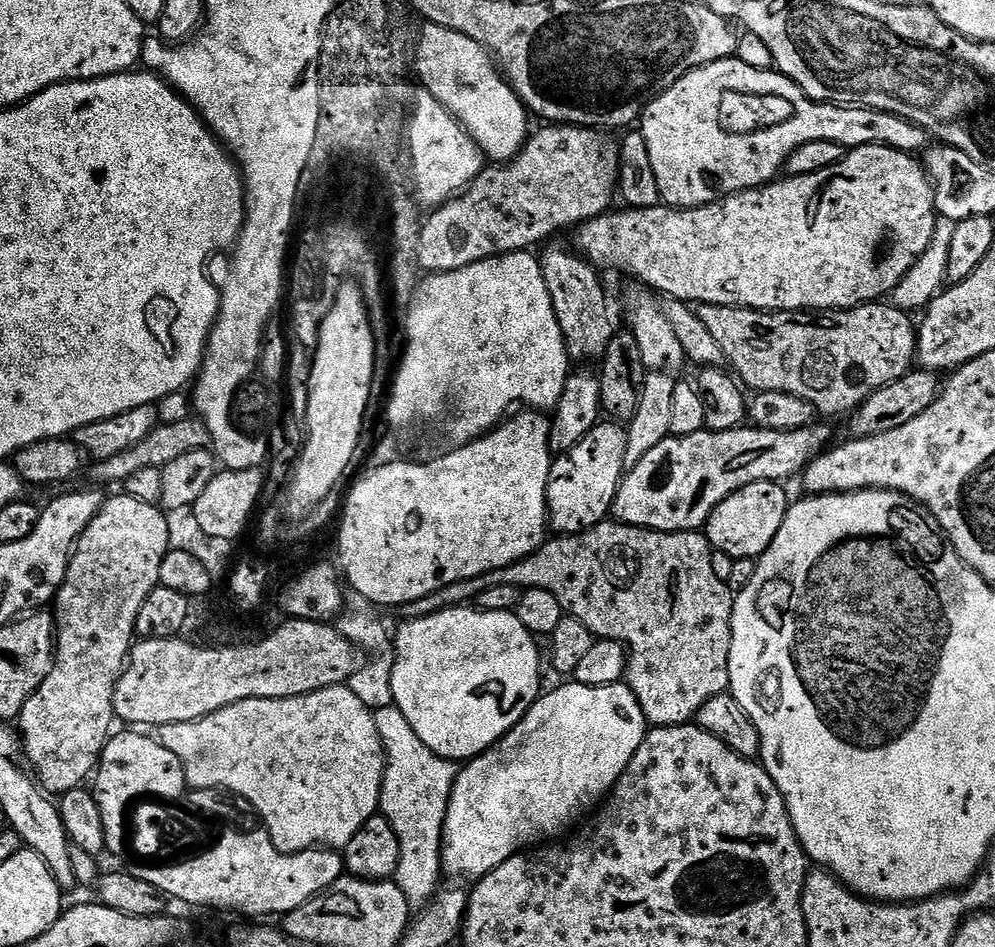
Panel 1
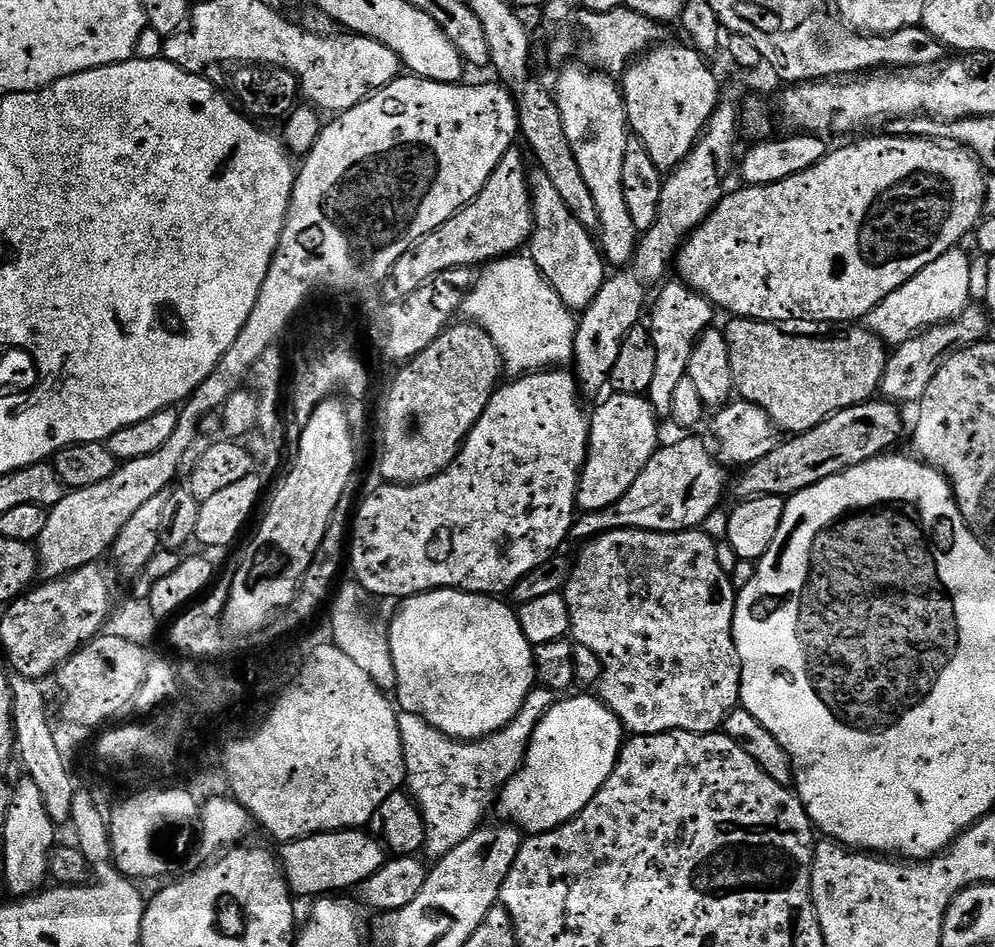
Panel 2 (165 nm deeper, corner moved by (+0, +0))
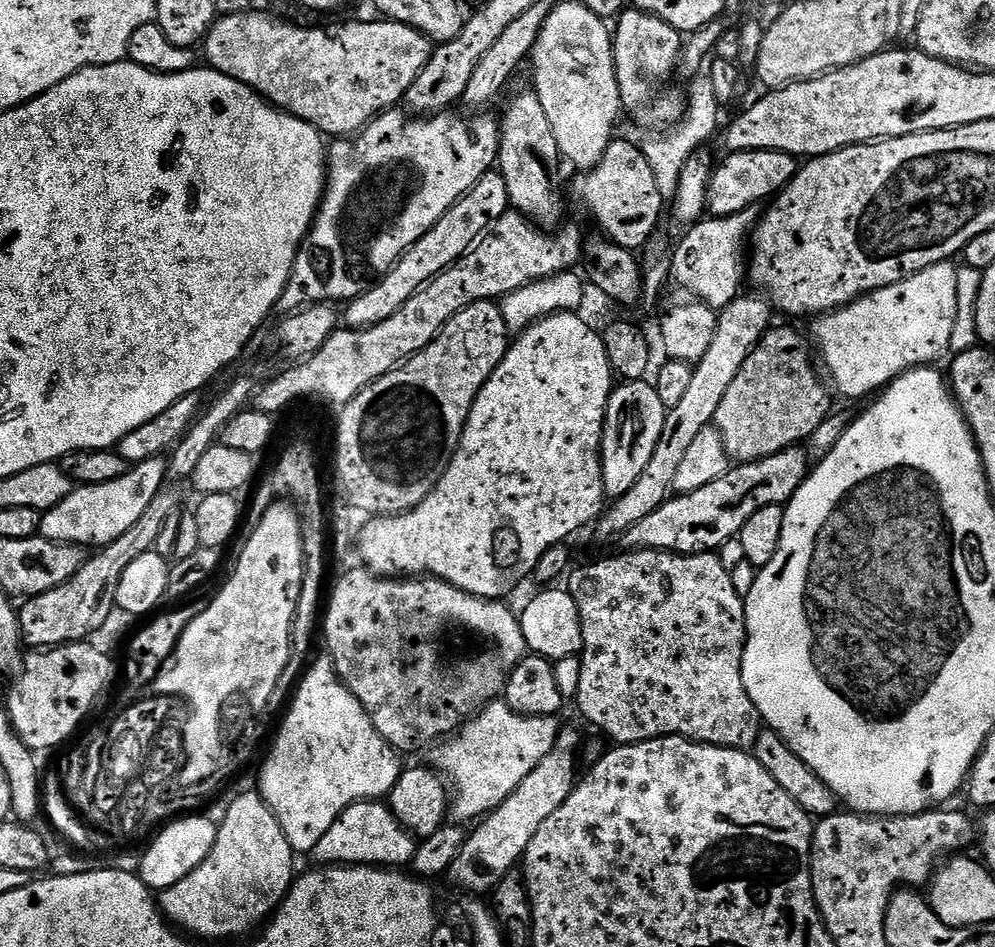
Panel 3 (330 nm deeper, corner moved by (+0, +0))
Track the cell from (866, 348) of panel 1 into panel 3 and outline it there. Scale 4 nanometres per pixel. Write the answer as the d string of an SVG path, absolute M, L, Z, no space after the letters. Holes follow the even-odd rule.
M769 327L746 358L746 362L742 362L738 378L730 382L730 390L726 390L725 396L722 397L722 406L718 406L714 427L722 434L722 442L729 461L736 464L749 464L755 460L770 458L787 448L803 445L830 415L831 408L828 407L831 406L832 400L828 397L829 389L825 381L823 379L820 381L816 377L816 368L812 365L814 352L810 347L809 337L805 333L804 337L802 333L795 332L792 328L776 327Z

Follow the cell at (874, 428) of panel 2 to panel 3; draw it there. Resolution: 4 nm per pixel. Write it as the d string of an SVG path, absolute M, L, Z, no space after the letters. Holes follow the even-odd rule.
M797 446L794 448L787 448L782 450L778 454L774 454L770 458L762 458L761 460L755 460L749 464L736 464L735 466L729 467L728 471L722 474L722 478L714 478L714 482L706 482L706 486L702 486L702 490L694 490L690 494L681 496L679 494L673 495L668 499L665 504L658 506L658 510L654 510L654 514L648 515L647 518L642 518L642 522L638 522L638 526L630 526L630 530L626 530L618 537L619 547L624 550L639 550L641 548L653 548L659 552L679 552L681 556L693 556L695 552L716 552L720 550L720 547L727 542L728 539L739 537L742 526L746 526L746 522L750 522L750 518L754 518L757 508L765 508L766 506L774 506L775 504L784 506L787 505L788 501L792 499L792 495L804 485L804 479L808 477L810 471L810 456L803 447Z

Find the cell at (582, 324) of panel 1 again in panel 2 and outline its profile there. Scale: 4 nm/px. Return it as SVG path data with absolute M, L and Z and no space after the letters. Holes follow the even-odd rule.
M539 166L533 167L528 174L528 186L532 193L532 239L530 255L538 270L554 286L558 298L566 302L573 313L583 313L598 298L598 290L602 290L606 279L606 261L594 239L593 233L570 214L566 202L562 202L558 190L550 183L550 178Z

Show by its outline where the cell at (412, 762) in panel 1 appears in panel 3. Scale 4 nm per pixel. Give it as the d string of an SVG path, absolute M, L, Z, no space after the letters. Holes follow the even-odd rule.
M493 702L484 705L455 734L439 741L431 749L433 752L430 764L431 767L446 774L450 781L451 819L456 822L465 822L464 820L476 822L494 811L499 804L506 802L506 798L510 798L510 794L514 794L514 790L522 786L522 778L526 778L526 774L530 774L530 770L534 770L534 766L538 766L538 762L546 758L546 754L550 754L562 727L561 721L558 721L556 716L523 716L510 710L510 706L506 703Z

